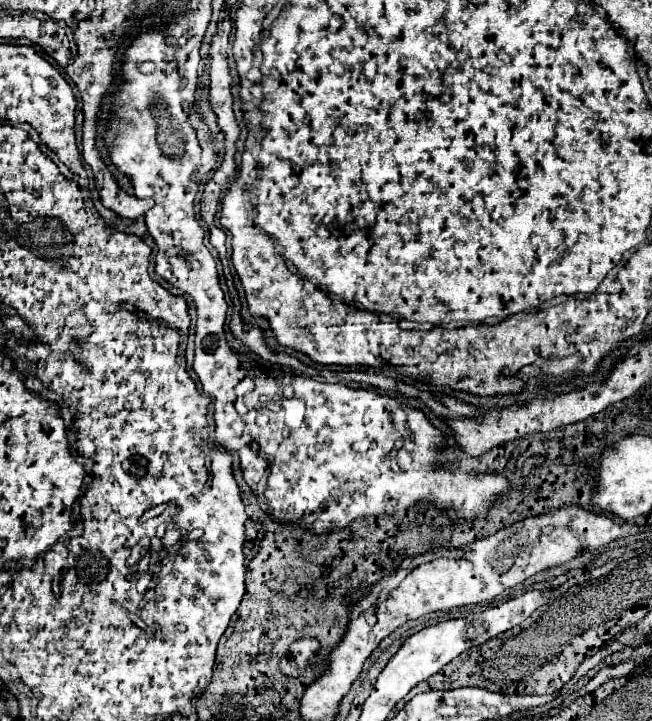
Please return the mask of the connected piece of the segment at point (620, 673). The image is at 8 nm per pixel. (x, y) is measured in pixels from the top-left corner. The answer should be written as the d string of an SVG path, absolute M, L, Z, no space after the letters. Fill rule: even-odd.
M634 660L623 662L617 665L606 665L586 684L588 692L596 690L600 685L606 683L611 678L626 677L631 674L636 664Z

